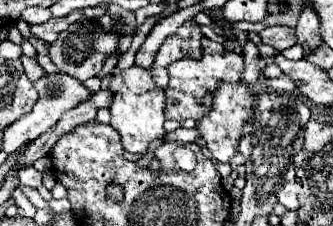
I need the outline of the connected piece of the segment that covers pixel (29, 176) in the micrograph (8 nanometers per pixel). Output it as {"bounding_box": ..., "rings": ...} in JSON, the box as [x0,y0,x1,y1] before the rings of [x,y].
{"bounding_box":[18,167,42,189],"rings":[[[24,167],[18,171],[18,177],[20,177],[20,183],[22,185],[28,185],[28,187],[34,187],[38,189],[42,185],[42,173],[38,173],[34,167]]]}

